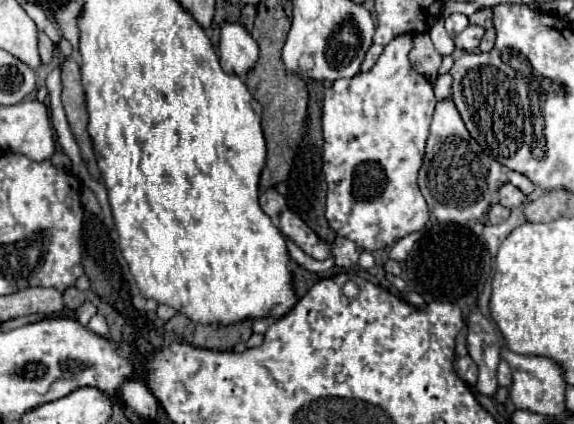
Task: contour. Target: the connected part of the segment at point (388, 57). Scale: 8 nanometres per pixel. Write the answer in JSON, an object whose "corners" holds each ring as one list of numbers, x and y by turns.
{"corners":[[400,34,396,36,390,44,384,46,384,52,382,56,378,58,378,62,372,66,372,70,368,72,360,72,358,76,354,78,342,78,342,80,336,80,332,88,328,88,324,92,324,106,322,106,322,132,324,132,324,156,322,156,322,170,324,170,324,176,326,176,326,182,328,182,328,198,326,198,326,218,328,218,328,224,330,228,338,234,338,236,344,236,344,238,350,238,352,242,356,242,362,250,366,252,376,252,376,250,382,250,382,248,388,248,388,246,394,246,400,238,412,234,412,232,418,232,426,226,428,222,428,206,426,206,426,200,422,198,422,192,418,190,418,170,422,166,422,158,424,158,424,146,426,146,426,138,430,134,430,118,434,114,434,106,436,106,436,100,434,100,434,92,432,92,432,84,422,76,418,74,410,62,408,62,408,54,412,50,412,36,410,34]]}

